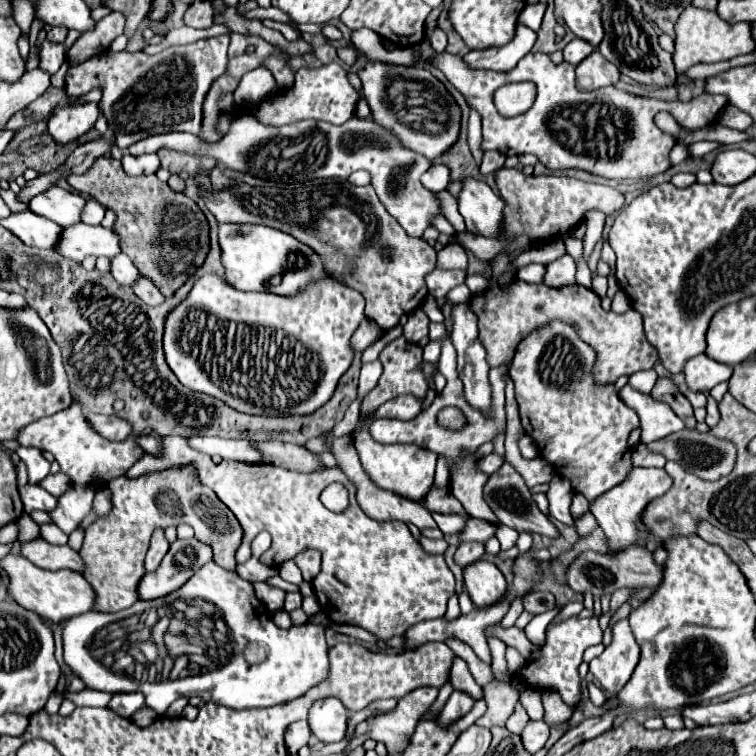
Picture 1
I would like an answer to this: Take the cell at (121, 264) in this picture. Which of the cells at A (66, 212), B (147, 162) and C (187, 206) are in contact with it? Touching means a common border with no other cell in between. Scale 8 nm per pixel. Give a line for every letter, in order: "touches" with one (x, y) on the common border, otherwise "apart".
A: apart
B: apart
C: touches (134, 263)

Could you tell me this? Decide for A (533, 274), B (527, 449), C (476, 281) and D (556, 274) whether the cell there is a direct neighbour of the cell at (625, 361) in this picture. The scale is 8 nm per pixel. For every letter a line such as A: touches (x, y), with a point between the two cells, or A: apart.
A: touches (529, 282)
B: apart
C: touches (480, 292)
D: touches (558, 287)

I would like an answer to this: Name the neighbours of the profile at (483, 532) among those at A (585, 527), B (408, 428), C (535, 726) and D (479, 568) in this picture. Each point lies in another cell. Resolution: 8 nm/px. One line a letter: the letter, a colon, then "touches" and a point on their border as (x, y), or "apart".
A: apart
B: touches (483, 519)
C: apart
D: apart

